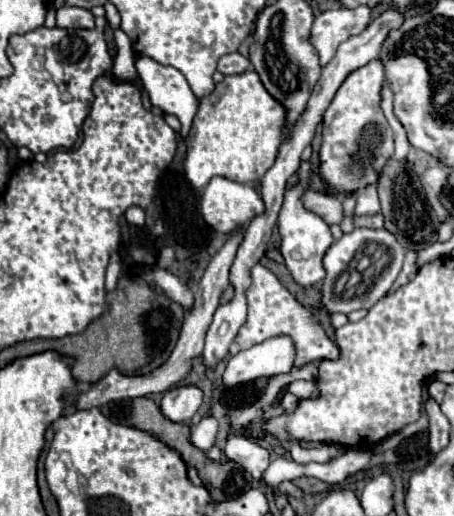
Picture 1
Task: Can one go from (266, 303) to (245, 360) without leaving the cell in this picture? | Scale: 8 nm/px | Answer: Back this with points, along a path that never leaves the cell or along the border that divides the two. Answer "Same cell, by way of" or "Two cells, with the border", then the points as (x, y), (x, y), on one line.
Two cells, with the border (233, 356), (240, 351), (256, 346), (258, 343), (263, 343), (266, 339), (286, 334), (296, 344), (295, 366)

